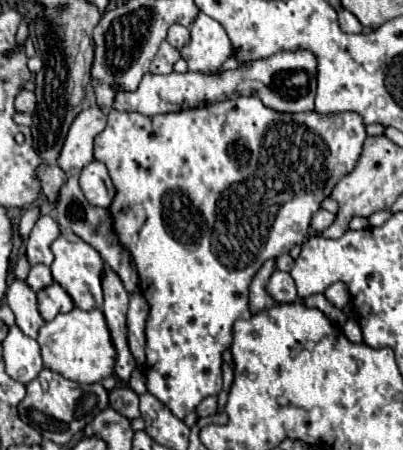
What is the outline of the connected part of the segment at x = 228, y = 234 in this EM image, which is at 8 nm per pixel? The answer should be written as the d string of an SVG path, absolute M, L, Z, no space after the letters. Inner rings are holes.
M238 97L232 101L212 103L206 107L184 109L176 113L164 113L156 117L146 117L142 113L122 113L108 111L106 129L96 135L94 143L94 159L102 161L108 167L110 179L116 187L116 197L108 207L112 217L112 229L120 241L120 245L132 255L140 277L140 289L150 305L150 317L146 323L146 385L148 391L162 399L166 407L178 417L184 419L196 405L210 395L218 395L222 389L222 351L232 343L232 325L238 319L250 319L252 313L248 309L248 287L254 273L268 259L276 259L282 253L288 253L294 245L302 245L308 237L312 215L320 209L320 203L330 197L336 183L354 171L360 161L364 141L366 141L366 123L358 113L334 113L324 115L318 111L304 113L280 113L266 107L258 97Z

